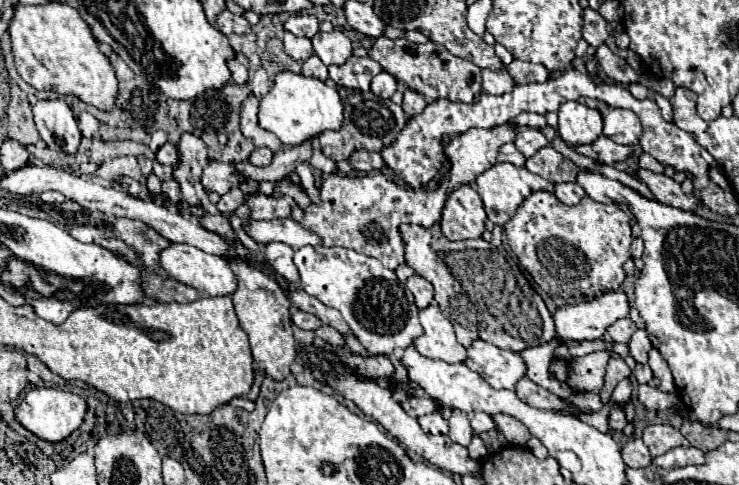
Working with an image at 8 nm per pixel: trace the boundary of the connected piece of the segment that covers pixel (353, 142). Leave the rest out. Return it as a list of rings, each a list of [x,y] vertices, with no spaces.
[[[372,91],[366,93],[350,93],[344,99],[344,121],[338,131],[324,131],[320,133],[320,149],[332,161],[346,161],[354,151],[380,151],[384,145],[390,145],[396,139],[396,133],[406,125],[408,117],[404,115],[402,107],[392,103],[390,99],[380,99]]]

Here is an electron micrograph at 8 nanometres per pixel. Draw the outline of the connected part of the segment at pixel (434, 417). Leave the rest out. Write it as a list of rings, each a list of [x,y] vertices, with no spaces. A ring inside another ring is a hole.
[[[430,413],[430,415],[424,415],[424,417],[418,417],[418,423],[420,427],[426,431],[426,433],[448,433],[448,421],[444,421],[444,417],[440,417],[440,413]]]

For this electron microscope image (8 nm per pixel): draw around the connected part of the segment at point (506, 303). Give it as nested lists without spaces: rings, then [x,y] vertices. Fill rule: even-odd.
[[[438,221],[428,229],[400,225],[400,237],[404,241],[406,265],[434,285],[434,299],[444,317],[454,325],[460,345],[468,347],[472,341],[482,339],[500,349],[522,351],[556,337],[552,315],[542,297],[522,277],[518,285],[504,249],[500,255],[500,249],[484,239],[448,241]]]

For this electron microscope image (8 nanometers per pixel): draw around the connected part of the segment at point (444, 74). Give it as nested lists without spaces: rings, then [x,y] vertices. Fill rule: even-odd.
[[[378,37],[374,39],[372,47],[368,49],[368,57],[380,63],[380,67],[394,75],[398,81],[402,81],[406,87],[422,93],[426,101],[436,101],[436,99],[450,99],[450,101],[464,101],[472,103],[474,95],[482,91],[482,75],[472,61],[464,61],[462,57],[452,55],[444,45],[438,43],[424,43],[416,45],[404,39],[388,39],[388,37]]]

